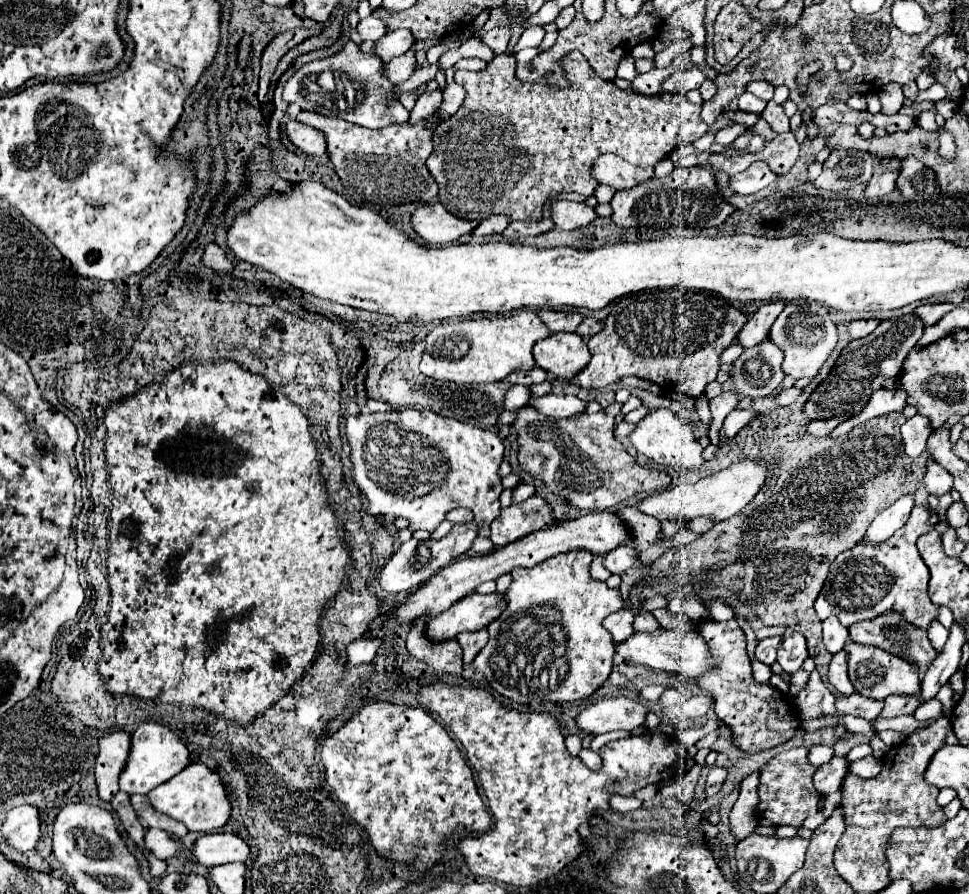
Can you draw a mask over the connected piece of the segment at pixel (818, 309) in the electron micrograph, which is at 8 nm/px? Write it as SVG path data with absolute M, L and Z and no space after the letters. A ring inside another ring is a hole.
M789 303L779 313L775 323L771 325L769 341L775 343L785 359L783 359L783 373L791 375L793 379L801 377L815 377L821 365L825 363L831 349L837 345L837 329L835 323L829 319L829 313L819 303Z

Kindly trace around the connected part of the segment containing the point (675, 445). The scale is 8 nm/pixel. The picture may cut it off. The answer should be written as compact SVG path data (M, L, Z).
M653 409L653 411L649 411L637 423L635 431L629 433L629 441L633 443L633 447L639 453L643 453L647 459L651 459L655 463L661 463L661 465L691 469L691 467L699 467L703 463L703 457L701 457L703 447L693 437L691 425L681 421L671 409Z

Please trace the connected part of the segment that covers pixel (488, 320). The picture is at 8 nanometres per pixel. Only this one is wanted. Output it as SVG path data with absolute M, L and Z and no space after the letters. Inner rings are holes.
M515 311L511 315L491 315L481 319L457 319L439 323L427 335L427 347L421 359L421 373L437 381L455 383L493 383L505 379L515 369L535 365L531 347L549 335L545 323L535 311Z

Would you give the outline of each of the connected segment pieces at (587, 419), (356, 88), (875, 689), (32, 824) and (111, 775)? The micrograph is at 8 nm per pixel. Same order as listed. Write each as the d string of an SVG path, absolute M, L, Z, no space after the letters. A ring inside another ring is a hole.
M611 403L609 407L601 409L599 413L587 415L579 413L567 419L551 419L535 411L533 407L525 405L517 409L517 417L513 421L513 429L517 431L517 441L519 441L519 465L525 473L531 477L537 477L545 483L545 487L559 495L565 503L569 503L575 509L585 509L585 511L605 511L621 501L625 501L631 495L645 493L645 491L655 491L655 489L665 489L669 485L669 475L659 473L655 469L645 469L641 467L625 449L623 445L613 437L613 427L615 421L613 417L621 411L621 403Z
M349 41L339 53L305 63L301 69L297 69L283 87L283 99L287 103L297 103L301 109L323 113L335 119L345 119L369 129L381 129L391 123L405 123L409 119L409 113L399 101L395 101L393 83L381 77L381 65L383 63L377 57L359 51L359 47ZM325 71L343 73L339 75L339 79L335 79L337 89L333 93L327 93L319 85L319 75Z
M853 641L847 643L845 651L847 651L847 663L849 663L849 679L855 691L861 693L863 697L885 699L887 695L895 695L895 693L903 693L903 695L919 693L919 683L921 683L919 673L911 663L897 659L895 655L881 651L877 647L867 647L867 645L853 643Z
M31 805L13 807L1 823L1 833L15 851L35 849L39 841L39 813Z
M113 731L99 737L99 755L95 761L95 783L99 799L111 801L111 797L119 791L117 777L125 765L129 751L129 733Z

